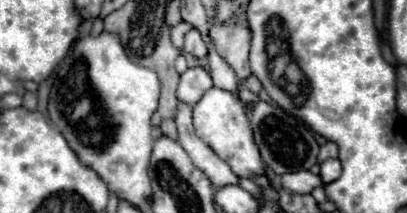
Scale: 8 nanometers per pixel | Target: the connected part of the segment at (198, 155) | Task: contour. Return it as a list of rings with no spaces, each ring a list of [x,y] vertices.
[[[178,102],[176,126],[178,126],[180,146],[184,146],[186,154],[192,158],[192,164],[208,176],[214,190],[238,184],[238,176],[230,170],[230,166],[224,160],[220,160],[214,154],[214,150],[196,136],[194,126],[192,126],[192,108],[188,104]]]

